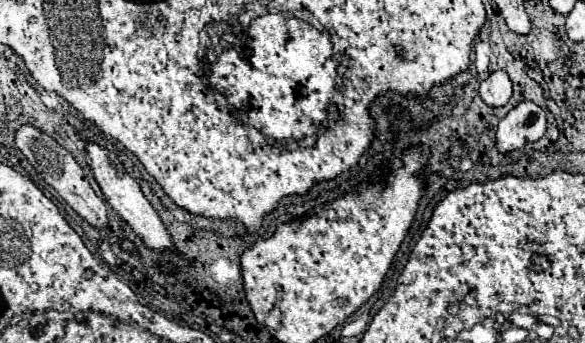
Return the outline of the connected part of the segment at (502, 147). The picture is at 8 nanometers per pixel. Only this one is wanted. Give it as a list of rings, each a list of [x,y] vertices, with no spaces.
[[[523,101],[501,119],[497,129],[497,149],[501,153],[519,149],[529,141],[533,143],[541,139],[545,135],[545,129],[545,111],[533,101]]]

